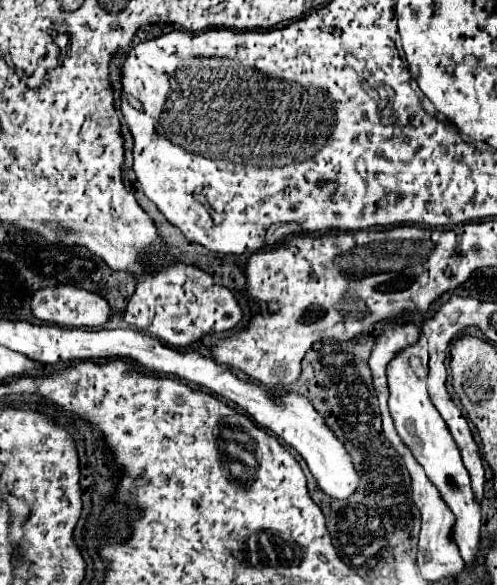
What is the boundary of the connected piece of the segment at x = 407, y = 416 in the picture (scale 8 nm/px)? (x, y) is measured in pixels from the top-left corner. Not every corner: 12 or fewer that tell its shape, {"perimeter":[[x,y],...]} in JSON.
{"perimeter":[[427,339],[387,365],[395,429],[455,515],[451,539],[477,565],[481,511],[433,407]]}

